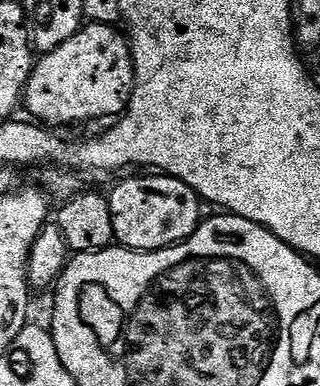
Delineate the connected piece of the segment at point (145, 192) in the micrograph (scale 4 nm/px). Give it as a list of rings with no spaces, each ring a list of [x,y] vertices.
[[[153,176],[157,178],[129,178],[121,182],[113,191],[108,191],[107,197],[111,204],[111,224],[114,239],[127,250],[162,250],[168,246],[178,246],[186,242],[203,221],[201,214],[202,199],[187,184],[178,178],[168,176]]]

